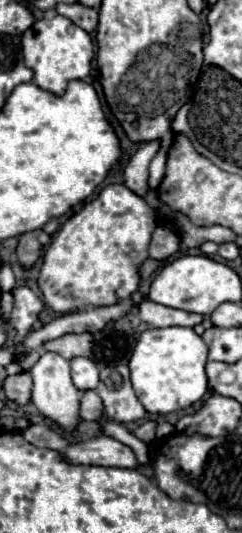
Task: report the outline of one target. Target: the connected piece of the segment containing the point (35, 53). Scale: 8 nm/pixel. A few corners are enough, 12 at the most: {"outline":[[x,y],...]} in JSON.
{"outline":[[65,16],[21,38],[33,82],[63,96],[91,70],[93,40]]}

